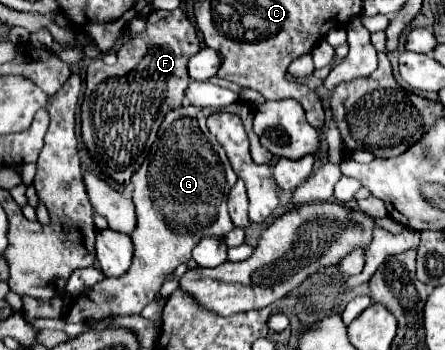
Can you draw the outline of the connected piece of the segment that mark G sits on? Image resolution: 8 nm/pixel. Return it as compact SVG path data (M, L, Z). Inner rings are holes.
M182 105L170 111L160 127L158 143L150 151L150 159L134 173L134 205L138 225L134 229L134 261L126 275L116 279L102 279L84 291L80 305L72 305L66 321L86 323L112 315L140 313L150 301L160 295L162 277L176 271L178 265L192 259L192 249L202 237L224 237L234 229L226 209L228 189L236 183L236 173L222 155L222 147L210 137L206 119L210 109Z

